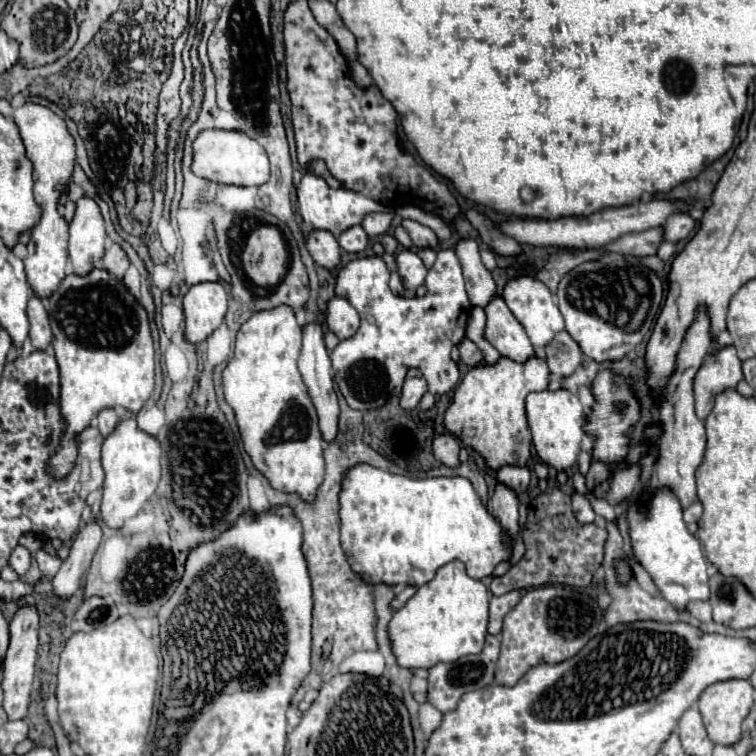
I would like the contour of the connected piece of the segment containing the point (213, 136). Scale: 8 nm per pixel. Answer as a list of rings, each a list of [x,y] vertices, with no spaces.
[[[206,129],[194,141],[194,163],[192,171],[198,177],[204,177],[214,183],[224,185],[244,185],[244,187],[258,187],[270,179],[270,161],[266,149],[252,137],[240,131],[218,131]]]

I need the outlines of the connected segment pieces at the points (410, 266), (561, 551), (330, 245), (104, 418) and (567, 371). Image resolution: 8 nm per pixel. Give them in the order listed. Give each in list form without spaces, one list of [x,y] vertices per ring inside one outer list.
[[[402,249],[396,255],[396,267],[398,267],[398,273],[402,277],[404,287],[412,289],[412,291],[416,291],[424,283],[426,275],[428,275],[428,269],[424,267],[422,259],[410,249]]]
[[[550,489],[538,495],[528,507],[528,521],[522,531],[526,553],[516,567],[512,567],[506,575],[494,577],[490,591],[494,595],[502,595],[512,589],[526,589],[526,587],[540,587],[546,583],[560,583],[560,585],[574,585],[586,587],[596,569],[602,567],[604,559],[604,543],[606,543],[606,529],[596,525],[580,525],[570,507],[570,495],[562,493],[560,489]]]
[[[314,229],[306,239],[306,247],[312,259],[326,269],[334,269],[340,263],[340,245],[330,231]]]
[[[102,409],[98,413],[98,417],[96,417],[96,427],[100,429],[102,435],[112,433],[114,427],[116,427],[116,423],[118,423],[118,415],[116,415],[114,409]]]
[[[560,331],[546,345],[546,361],[548,361],[548,367],[552,373],[556,373],[560,377],[568,377],[582,363],[582,351],[580,351],[578,343],[566,331]]]

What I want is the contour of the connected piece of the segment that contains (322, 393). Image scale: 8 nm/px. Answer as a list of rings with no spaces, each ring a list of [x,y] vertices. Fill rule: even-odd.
[[[312,321],[304,327],[304,341],[302,341],[302,351],[298,359],[298,369],[302,373],[302,379],[310,391],[310,399],[314,399],[314,407],[318,411],[320,419],[320,431],[326,441],[332,441],[338,433],[338,397],[334,391],[334,379],[332,379],[332,365],[330,365],[330,355],[324,345],[324,323],[322,321]]]

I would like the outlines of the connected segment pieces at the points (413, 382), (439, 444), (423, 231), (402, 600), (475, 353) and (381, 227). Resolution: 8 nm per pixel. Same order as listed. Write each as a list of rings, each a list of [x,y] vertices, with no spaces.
[[[410,369],[408,375],[406,375],[406,381],[404,381],[404,387],[402,387],[400,407],[414,409],[420,403],[420,399],[422,399],[424,393],[426,393],[426,379],[422,377],[420,371]]]
[[[444,433],[444,435],[434,437],[434,457],[438,461],[442,461],[444,465],[456,467],[460,463],[458,461],[458,451],[460,451],[460,443],[454,435]]]
[[[404,219],[404,221],[402,221],[402,227],[404,227],[406,233],[410,235],[414,247],[418,247],[418,249],[420,249],[420,247],[436,249],[438,237],[436,237],[436,233],[434,233],[430,227],[426,227],[426,225],[418,223],[418,221],[412,221],[412,219]]]
[[[404,585],[404,587],[400,587],[398,591],[396,591],[396,599],[394,599],[394,603],[392,603],[392,607],[396,609],[400,609],[402,605],[406,605],[406,601],[412,597],[416,593],[416,587],[412,587],[412,585]]]
[[[464,339],[458,343],[458,349],[460,349],[460,361],[468,367],[474,367],[478,363],[482,363],[482,351],[470,341],[470,339]]]
[[[368,213],[362,219],[362,229],[368,233],[368,237],[378,237],[390,231],[392,215],[390,213]]]

